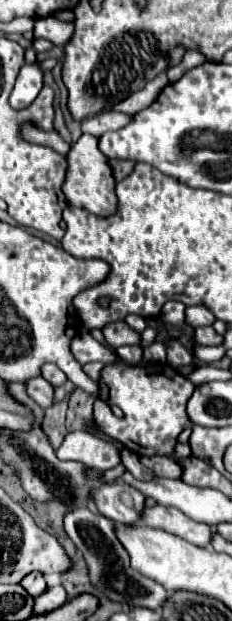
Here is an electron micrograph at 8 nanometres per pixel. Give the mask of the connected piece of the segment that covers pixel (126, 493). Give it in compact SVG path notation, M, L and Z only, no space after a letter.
M101 484L93 488L93 500L115 524L137 524L145 508L145 496L129 484Z

